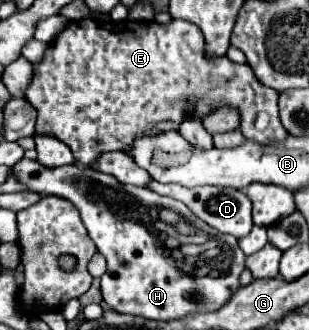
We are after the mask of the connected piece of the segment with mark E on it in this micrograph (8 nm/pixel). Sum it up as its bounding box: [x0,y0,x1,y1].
[25,19,289,165]

